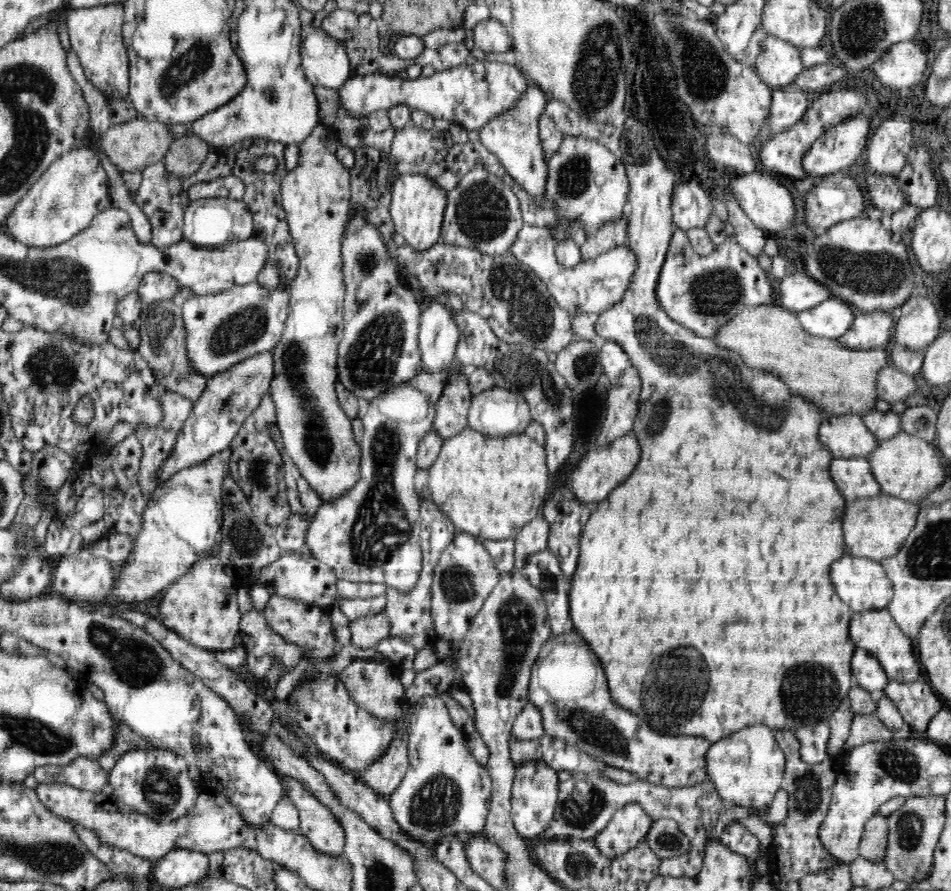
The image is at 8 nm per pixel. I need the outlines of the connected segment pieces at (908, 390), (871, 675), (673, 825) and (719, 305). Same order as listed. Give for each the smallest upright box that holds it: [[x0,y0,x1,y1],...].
[[875,365,917,405],[851,647,889,690],[644,818,691,859],[656,228,777,339]]

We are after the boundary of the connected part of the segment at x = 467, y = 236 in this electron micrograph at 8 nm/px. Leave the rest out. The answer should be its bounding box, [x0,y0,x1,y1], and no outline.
[440,164,523,255]

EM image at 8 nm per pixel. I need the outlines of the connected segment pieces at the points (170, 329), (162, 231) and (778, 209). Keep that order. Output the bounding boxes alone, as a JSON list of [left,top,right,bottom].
[[136,299,206,400],[134,161,192,249],[726,171,795,232]]

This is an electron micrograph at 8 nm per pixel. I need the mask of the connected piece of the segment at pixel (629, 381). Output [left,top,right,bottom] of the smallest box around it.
[593,366,641,449]

